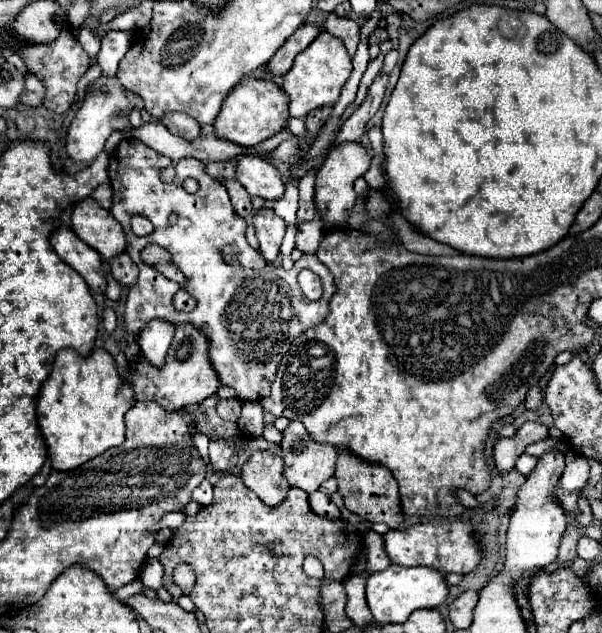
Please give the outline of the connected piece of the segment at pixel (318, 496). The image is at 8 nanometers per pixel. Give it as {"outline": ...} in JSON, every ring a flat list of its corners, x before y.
{"outline":[[314,491,308,495,308,503,312,511,324,519,340,519,340,509,334,505,332,499,328,499,322,491]]}

